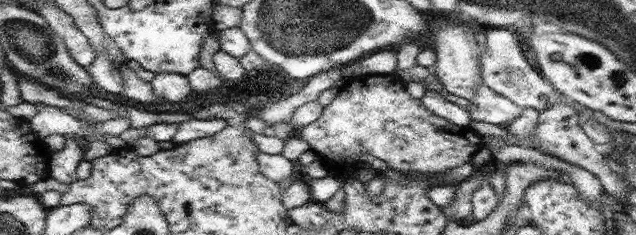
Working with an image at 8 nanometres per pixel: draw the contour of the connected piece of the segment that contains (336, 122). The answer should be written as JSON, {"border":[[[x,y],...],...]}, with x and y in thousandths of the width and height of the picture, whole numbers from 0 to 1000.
{"border":[[[580,315],[580,323],[558,323],[539,374],[533,374],[530,417],[508,460],[505,494],[489,519],[483,545],[470,562],[470,596],[483,604],[489,638],[498,647],[502,681],[520,723],[524,757],[552,757],[558,706],[568,689],[555,689],[549,664],[561,655],[583,655],[608,689],[615,723],[624,723],[631,749],[640,757],[684,757],[706,740],[719,706],[731,706],[741,689],[741,664],[759,621],[759,587],[744,562],[741,536],[715,536],[700,502],[678,485],[662,426],[646,417],[637,391],[637,349],[624,315]]]}

